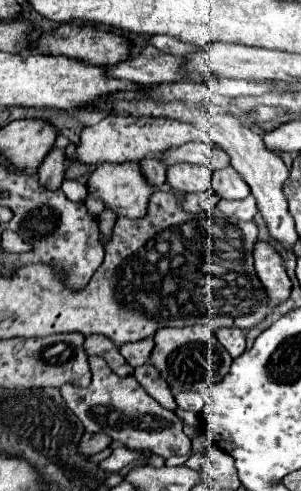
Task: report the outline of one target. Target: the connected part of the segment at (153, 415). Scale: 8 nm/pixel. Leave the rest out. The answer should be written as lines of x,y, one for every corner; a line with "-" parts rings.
90,356
88,358
90,368
92,368
92,382
86,388
78,386
62,386
62,398
66,400
68,406
74,406
74,414
80,418
84,424
86,432
104,432
112,440
122,442
128,448
148,448
154,454
168,458
168,456
189,456
186,466
199,471
202,462
206,461
204,454
192,454
192,442
184,434
184,424
182,420
172,412
160,406
154,398
150,398
138,380
134,376
120,378
116,376
100,356

